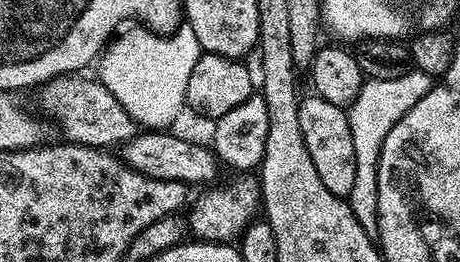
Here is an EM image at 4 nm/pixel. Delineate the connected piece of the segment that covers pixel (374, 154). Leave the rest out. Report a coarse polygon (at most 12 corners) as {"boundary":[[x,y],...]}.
{"boundary":[[433,75],[370,78],[347,107],[354,188],[347,204],[379,239],[378,164],[390,128]]}

